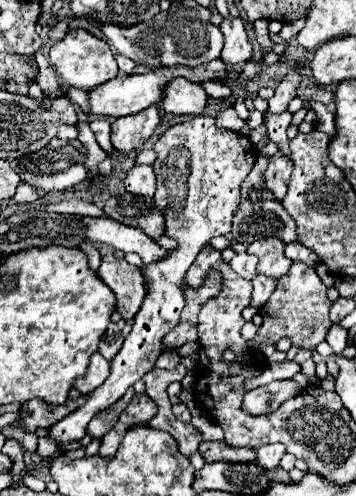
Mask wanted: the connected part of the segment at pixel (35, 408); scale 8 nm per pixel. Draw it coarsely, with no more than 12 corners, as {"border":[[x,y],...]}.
{"border":[[85,396],[51,408],[29,400],[19,410],[17,426],[25,432],[49,428],[73,410]]}

